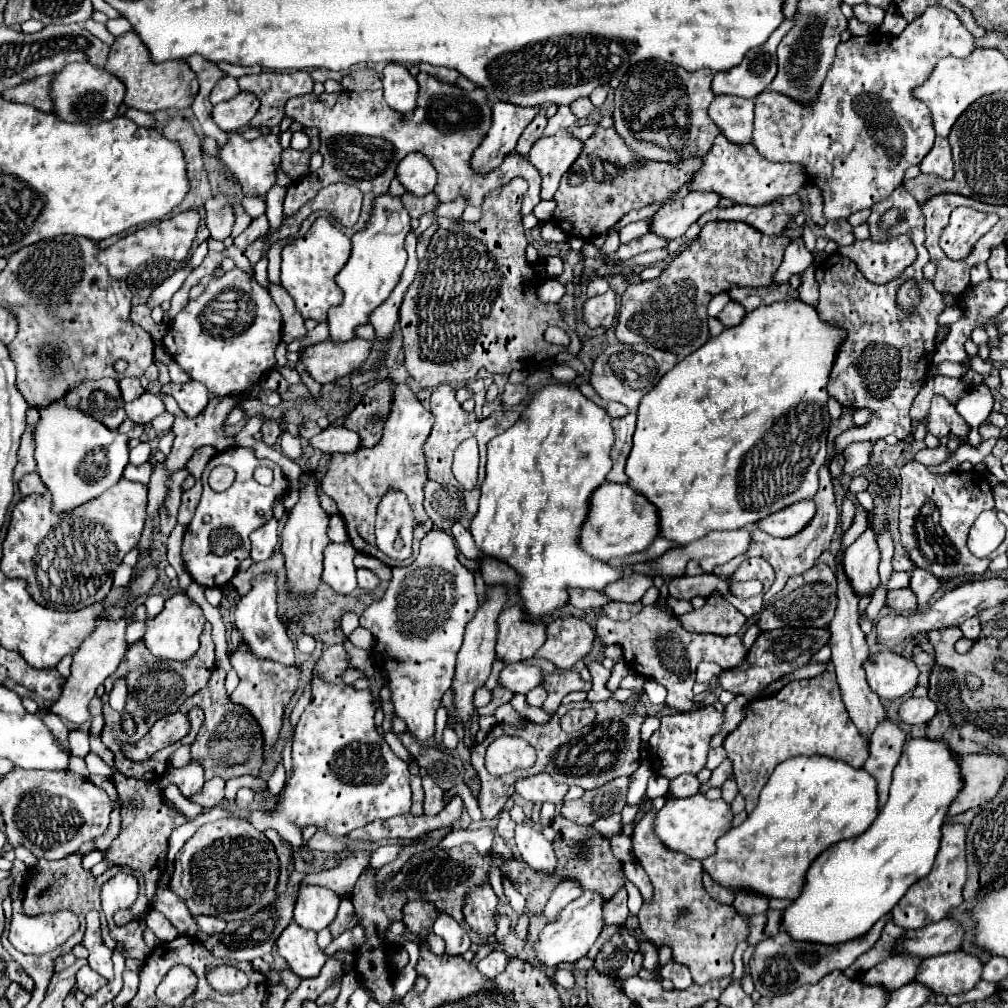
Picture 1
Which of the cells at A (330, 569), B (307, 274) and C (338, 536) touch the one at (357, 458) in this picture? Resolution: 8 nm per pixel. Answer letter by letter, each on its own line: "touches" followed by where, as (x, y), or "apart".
A: touches (353, 546)
B: apart
C: touches (344, 525)

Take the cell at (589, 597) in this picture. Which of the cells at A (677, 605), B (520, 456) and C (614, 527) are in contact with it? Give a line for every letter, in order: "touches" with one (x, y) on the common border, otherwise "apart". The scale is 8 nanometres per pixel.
A: apart
B: touches (582, 588)
C: apart

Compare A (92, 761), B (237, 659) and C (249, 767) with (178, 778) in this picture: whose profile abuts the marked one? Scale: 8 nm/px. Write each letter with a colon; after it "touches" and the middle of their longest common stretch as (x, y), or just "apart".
A: apart
B: apart
C: touches (202, 768)

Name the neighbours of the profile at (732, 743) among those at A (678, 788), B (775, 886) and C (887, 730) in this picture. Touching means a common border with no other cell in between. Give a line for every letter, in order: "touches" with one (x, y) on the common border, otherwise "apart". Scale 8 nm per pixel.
A: apart
B: touches (797, 756)
C: touches (869, 751)

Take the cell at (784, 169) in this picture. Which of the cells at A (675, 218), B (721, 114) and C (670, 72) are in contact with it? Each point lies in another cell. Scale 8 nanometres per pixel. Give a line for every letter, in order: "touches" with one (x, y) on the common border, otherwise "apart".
A: touches (707, 190)
B: touches (733, 142)
C: touches (711, 146)

